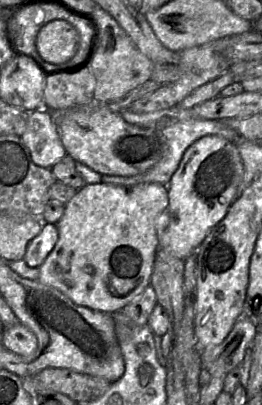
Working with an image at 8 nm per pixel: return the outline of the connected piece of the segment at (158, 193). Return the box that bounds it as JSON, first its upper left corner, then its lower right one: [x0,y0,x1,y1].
[38,182,168,314]

